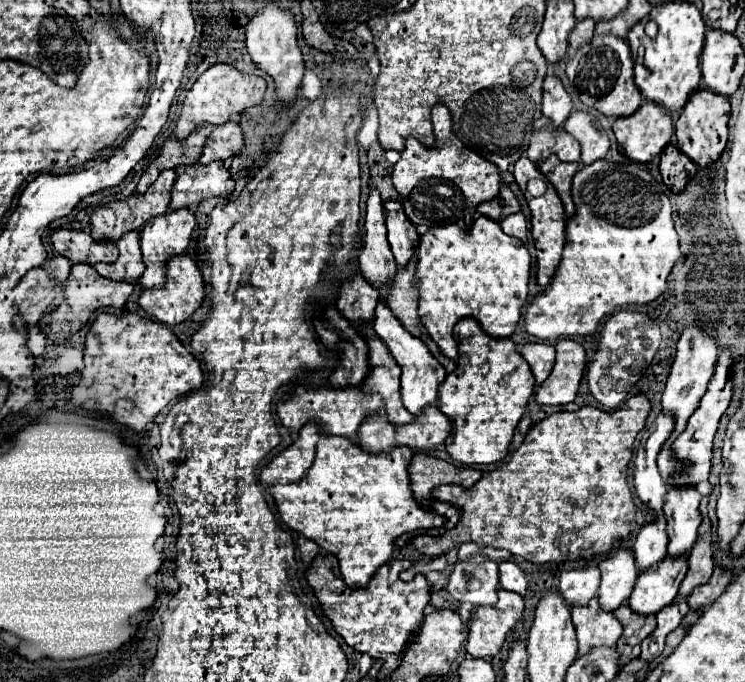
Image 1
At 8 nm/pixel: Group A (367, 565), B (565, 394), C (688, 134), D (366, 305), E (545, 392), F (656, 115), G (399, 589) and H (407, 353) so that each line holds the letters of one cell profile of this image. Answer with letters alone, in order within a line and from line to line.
A
B E
C
D
F
G
H

